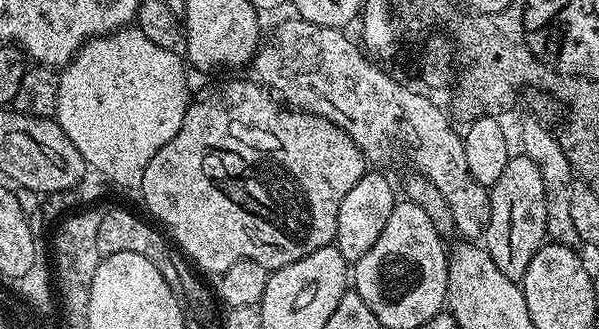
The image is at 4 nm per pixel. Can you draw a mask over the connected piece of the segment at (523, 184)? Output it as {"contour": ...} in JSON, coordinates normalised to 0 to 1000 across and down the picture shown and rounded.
{"contour":[[[860,465],[841,508],[835,547],[828,547],[816,581],[818,663],[808,714],[811,763],[848,851],[870,860],[875,827],[881,827],[881,802],[888,802],[888,778],[895,778],[898,757],[913,733],[915,632],[908,620],[908,547],[902,535],[902,511],[895,511],[878,468]]]}

